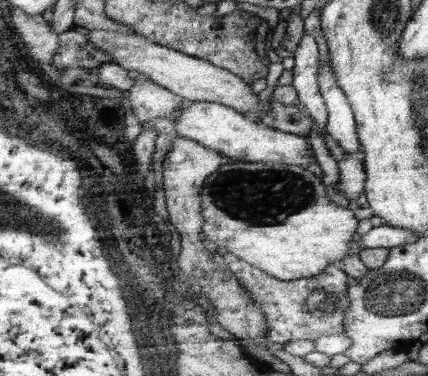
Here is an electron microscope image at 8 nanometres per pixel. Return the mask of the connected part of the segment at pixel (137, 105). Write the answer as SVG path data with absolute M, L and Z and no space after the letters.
M149 79L136 81L127 96L133 115L141 123L158 117L173 117L185 102L184 98Z

